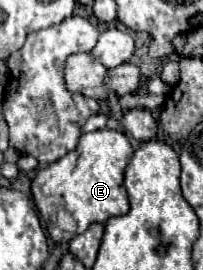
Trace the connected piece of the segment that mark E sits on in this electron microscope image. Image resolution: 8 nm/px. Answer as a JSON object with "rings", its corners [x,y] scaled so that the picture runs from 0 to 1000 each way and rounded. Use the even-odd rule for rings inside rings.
{"rings":[[[507,474],[507,481],[468,481],[468,489],[429,489],[429,496],[409,496],[409,504],[399,504],[399,519],[389,519],[389,541],[379,541],[360,563],[330,563],[300,593],[281,593],[281,600],[241,607],[222,630],[192,630],[192,637],[182,637],[182,652],[172,652],[172,659],[163,659],[163,674],[153,674],[153,719],[163,719],[163,748],[172,748],[172,763],[182,763],[192,793],[202,793],[202,807],[212,807],[212,815],[222,815],[222,830],[232,830],[232,859],[241,859],[241,874],[251,874],[251,889],[261,889],[261,896],[281,896],[281,904],[350,896],[350,889],[360,889],[360,874],[369,874],[369,867],[419,859],[438,830],[458,830],[458,822],[527,822],[527,815],[537,815],[537,807],[557,807],[557,800],[596,800],[596,793],[626,793],[626,785],[635,785],[635,741],[626,741],[616,689],[606,689],[606,637],[616,637],[616,622],[626,622],[626,607],[635,607],[645,578],[655,578],[655,548],[645,548],[635,511],[626,511],[606,489],[586,489],[586,481]],[[300,770],[310,770],[320,785],[340,785],[340,793],[369,807],[369,822],[379,822],[379,859],[369,859],[369,867],[310,859],[310,852],[291,844],[291,830],[281,830],[281,793],[291,793],[291,778],[300,778]]]}

